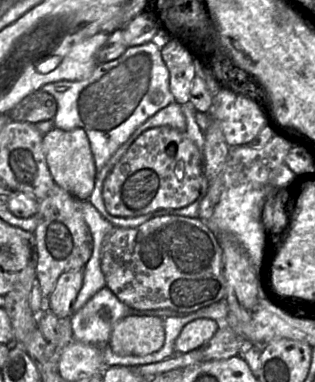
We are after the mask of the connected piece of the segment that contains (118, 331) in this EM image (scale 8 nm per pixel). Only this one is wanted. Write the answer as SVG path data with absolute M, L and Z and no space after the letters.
M132 314L114 323L108 347L119 356L146 356L164 344L163 318Z

